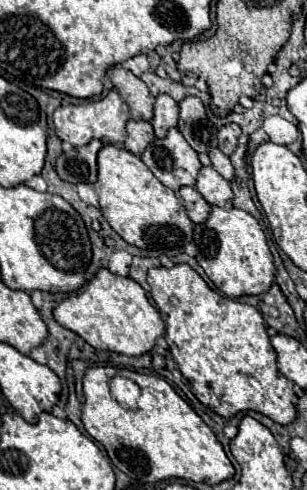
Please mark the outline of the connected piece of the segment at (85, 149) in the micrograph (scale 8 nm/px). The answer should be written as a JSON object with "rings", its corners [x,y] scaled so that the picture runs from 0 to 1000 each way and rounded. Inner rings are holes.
{"rings":[[[303,286],[283,298],[231,298],[205,294],[205,310],[186,322],[179,347],[186,355],[231,376],[283,371],[303,376],[316,367],[316,310],[336,302],[329,286]]]}

